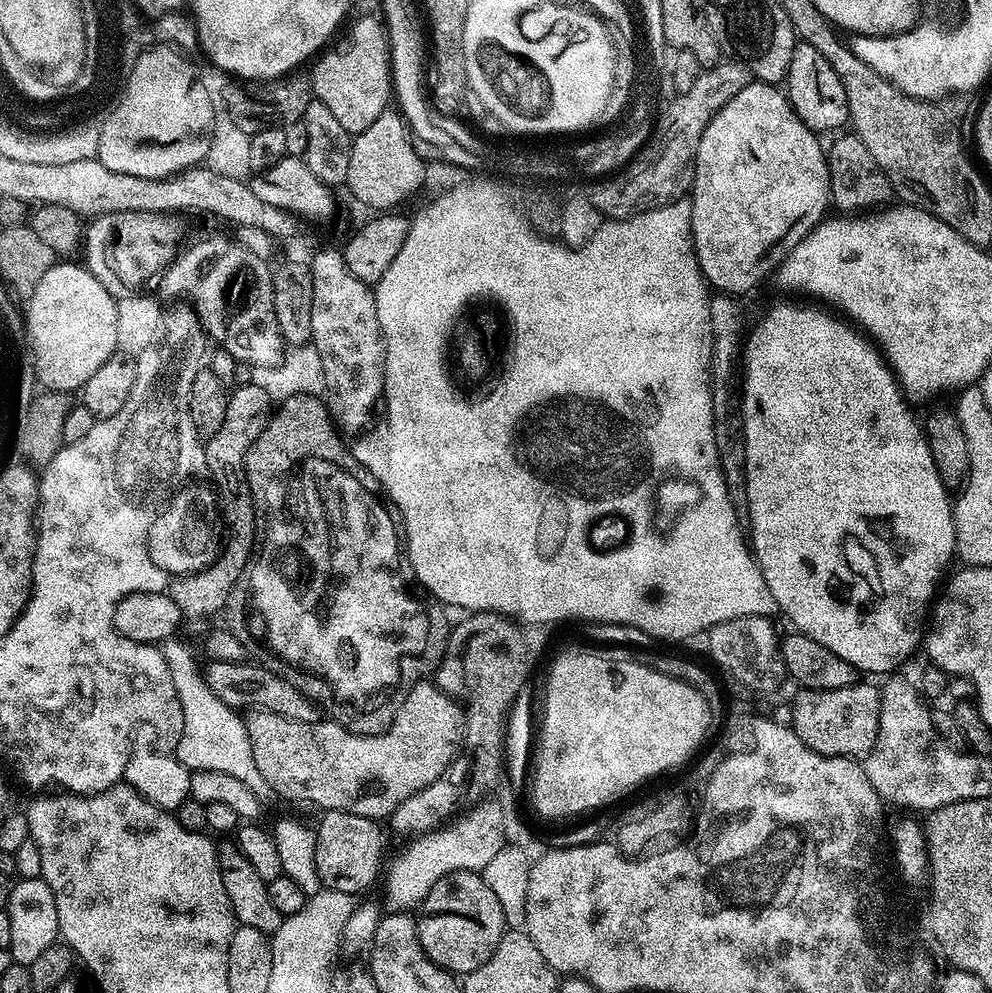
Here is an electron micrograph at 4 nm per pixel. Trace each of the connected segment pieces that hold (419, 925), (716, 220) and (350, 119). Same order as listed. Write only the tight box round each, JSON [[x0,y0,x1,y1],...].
[[415,872,506,974],[690,82,832,298],[310,15,394,134]]

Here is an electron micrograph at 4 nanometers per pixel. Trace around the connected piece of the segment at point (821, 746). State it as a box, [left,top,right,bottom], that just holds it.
[791,682,881,758]

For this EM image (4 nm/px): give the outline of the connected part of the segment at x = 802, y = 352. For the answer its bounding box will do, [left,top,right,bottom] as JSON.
[738,304,957,674]

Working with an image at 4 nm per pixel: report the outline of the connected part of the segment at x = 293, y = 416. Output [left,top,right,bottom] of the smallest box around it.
[251,396,362,472]

